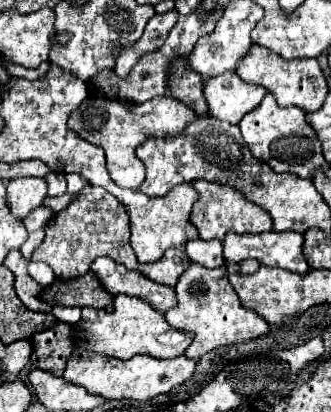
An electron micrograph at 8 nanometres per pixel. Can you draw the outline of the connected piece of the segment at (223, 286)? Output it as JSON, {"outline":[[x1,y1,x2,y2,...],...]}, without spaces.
{"outline":[[189,262,187,270,179,276,175,284,175,294,177,294,177,306,171,308,171,312,167,312,165,318,173,328,195,334,191,346,185,350,187,358,201,358,203,354,215,348,245,342,263,336,269,330,269,324,267,320,263,320,263,316,259,316,251,308,241,306,229,282,227,264,219,268,205,268,197,262]]}

